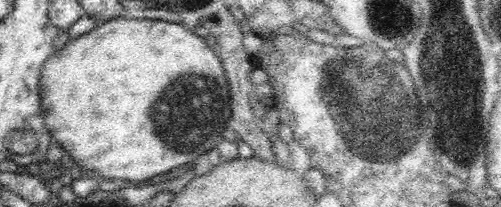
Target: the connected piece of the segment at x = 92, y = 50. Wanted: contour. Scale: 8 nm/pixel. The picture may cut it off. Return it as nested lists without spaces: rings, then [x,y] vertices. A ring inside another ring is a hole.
[[[119,16],[105,21],[101,26],[74,38],[63,48],[53,52],[44,62],[40,72],[39,89],[41,96],[41,109],[43,110],[45,127],[53,138],[61,145],[63,151],[67,152],[75,163],[75,169],[82,171],[85,175],[96,178],[111,179],[116,182],[146,181],[154,176],[165,174],[184,164],[196,163],[198,156],[207,154],[208,151],[224,141],[223,132],[228,127],[231,113],[230,87],[226,80],[225,71],[219,59],[220,51],[209,47],[206,39],[193,33],[192,30],[165,20],[155,19],[129,19]],[[125,40],[131,42],[131,46],[125,46]]]

